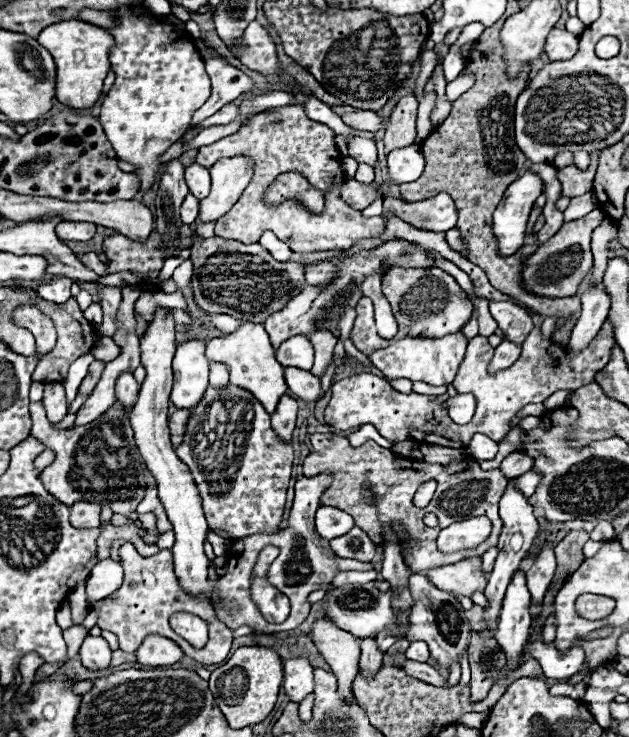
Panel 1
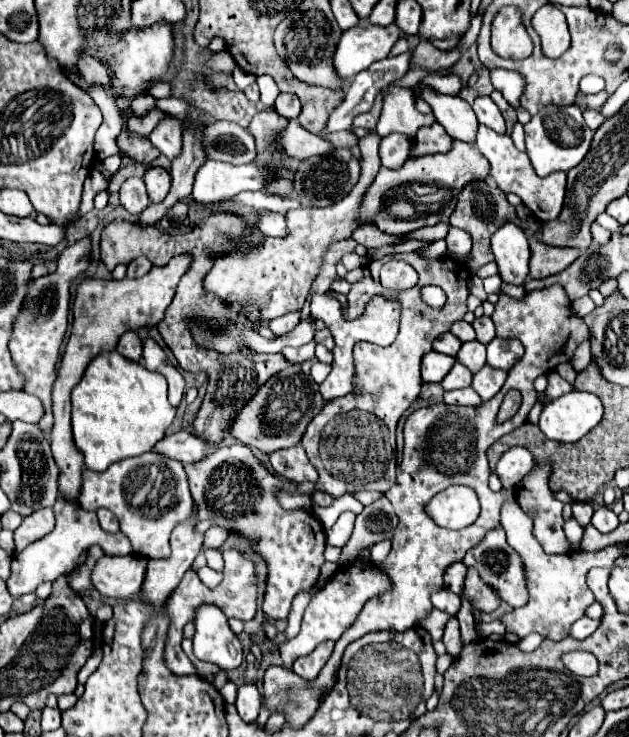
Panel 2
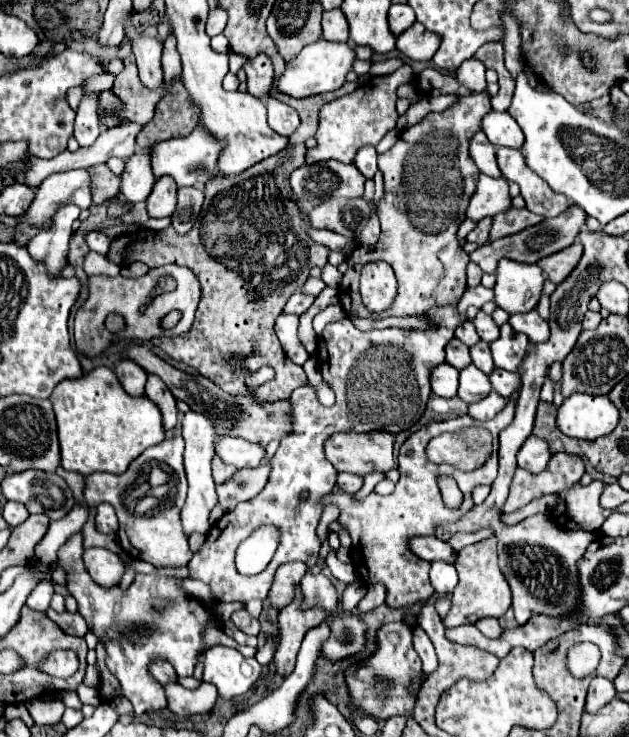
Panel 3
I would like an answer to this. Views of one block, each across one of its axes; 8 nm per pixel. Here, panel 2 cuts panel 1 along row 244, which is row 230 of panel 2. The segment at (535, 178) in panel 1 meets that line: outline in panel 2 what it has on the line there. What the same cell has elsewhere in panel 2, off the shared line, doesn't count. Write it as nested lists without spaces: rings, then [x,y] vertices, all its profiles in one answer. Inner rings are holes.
[[[504,224],[492,236],[492,252],[502,282],[522,286],[528,278],[530,260],[530,248],[524,230],[516,224]]]

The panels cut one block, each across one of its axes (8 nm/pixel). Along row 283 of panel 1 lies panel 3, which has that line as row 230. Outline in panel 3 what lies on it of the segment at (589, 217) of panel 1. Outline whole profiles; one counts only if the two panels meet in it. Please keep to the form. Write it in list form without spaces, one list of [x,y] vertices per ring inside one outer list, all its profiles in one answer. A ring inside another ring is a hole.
[[[572,204],[564,214],[560,214],[558,218],[552,218],[552,220],[542,220],[540,224],[532,226],[532,228],[526,228],[518,234],[512,234],[512,236],[506,236],[506,238],[500,238],[500,240],[494,240],[490,244],[484,244],[484,246],[478,246],[472,254],[470,254],[470,260],[476,262],[484,272],[488,274],[494,274],[496,272],[496,264],[500,258],[512,258],[512,260],[518,260],[518,262],[526,262],[526,264],[534,264],[538,262],[540,258],[544,256],[550,256],[554,252],[560,252],[562,248],[568,248],[576,236],[580,234],[582,226],[586,224],[586,212]]]

